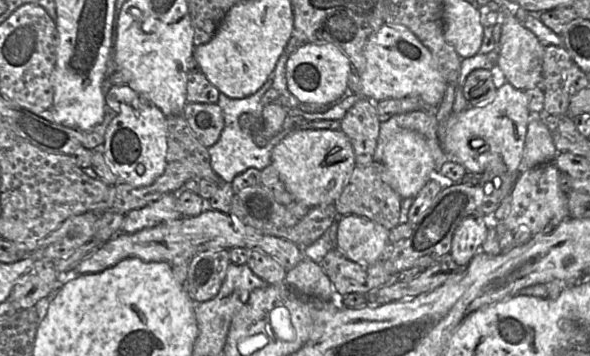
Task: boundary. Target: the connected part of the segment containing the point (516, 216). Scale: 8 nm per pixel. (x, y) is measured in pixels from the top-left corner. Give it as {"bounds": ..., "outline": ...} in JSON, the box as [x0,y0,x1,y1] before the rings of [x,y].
{"bounds":[496,163,569,235],"outline":[[[554,163],[542,164],[535,168],[532,168],[532,169],[523,169],[522,168],[521,172],[519,173],[519,175],[517,177],[513,190],[511,192],[510,210],[509,210],[507,216],[503,219],[503,221],[496,222],[496,223],[503,223],[505,225],[505,227],[507,227],[513,233],[515,233],[515,231],[517,231],[522,226],[528,227],[533,235],[538,234],[538,233],[551,233],[553,228],[558,226],[564,219],[569,217],[567,193],[565,193],[560,187],[559,175],[560,175],[560,171],[558,170],[558,168],[556,167],[556,165]]]}

